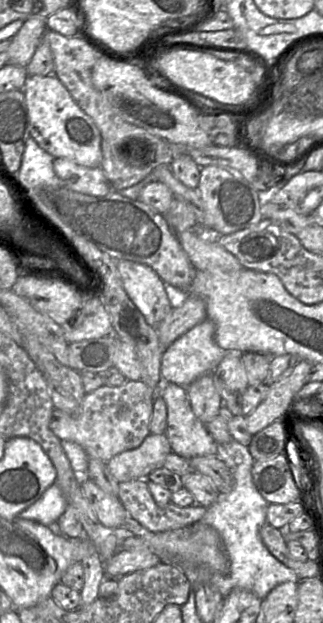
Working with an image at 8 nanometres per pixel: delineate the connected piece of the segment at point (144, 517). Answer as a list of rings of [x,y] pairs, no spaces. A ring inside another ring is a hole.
[[[144,479],[119,483],[118,497],[129,518],[150,532],[187,527],[199,522],[206,514],[206,508],[197,504],[179,507],[170,502],[159,506]]]

